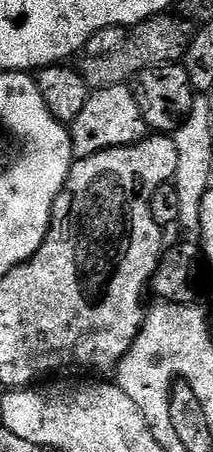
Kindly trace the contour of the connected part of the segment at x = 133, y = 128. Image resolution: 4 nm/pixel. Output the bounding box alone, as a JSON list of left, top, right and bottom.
[69,84,149,160]

